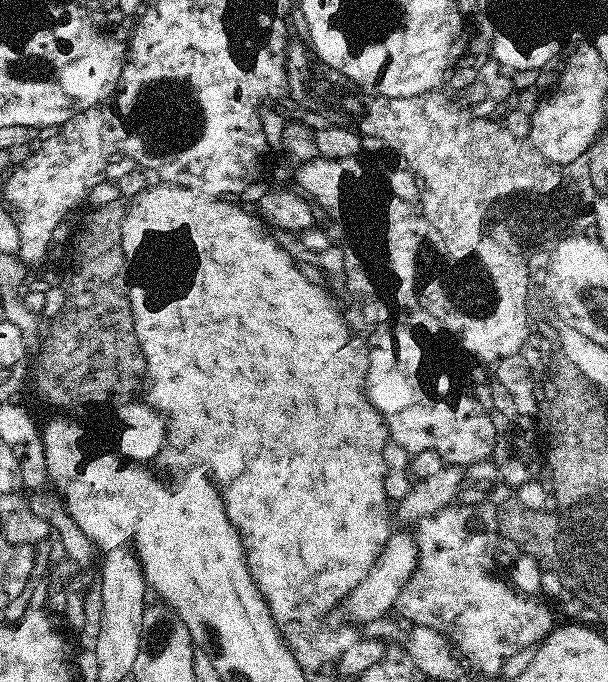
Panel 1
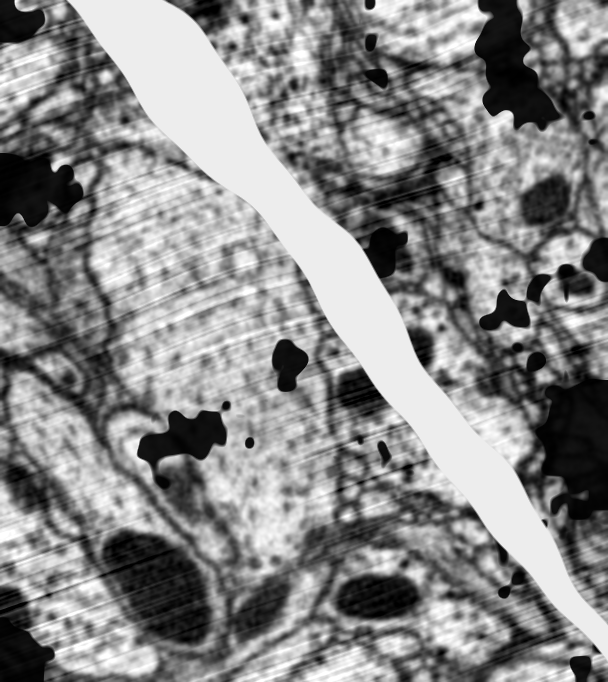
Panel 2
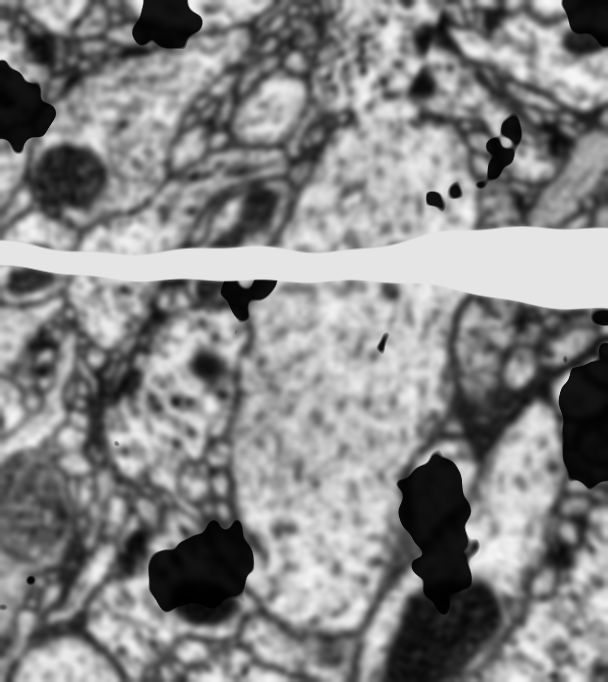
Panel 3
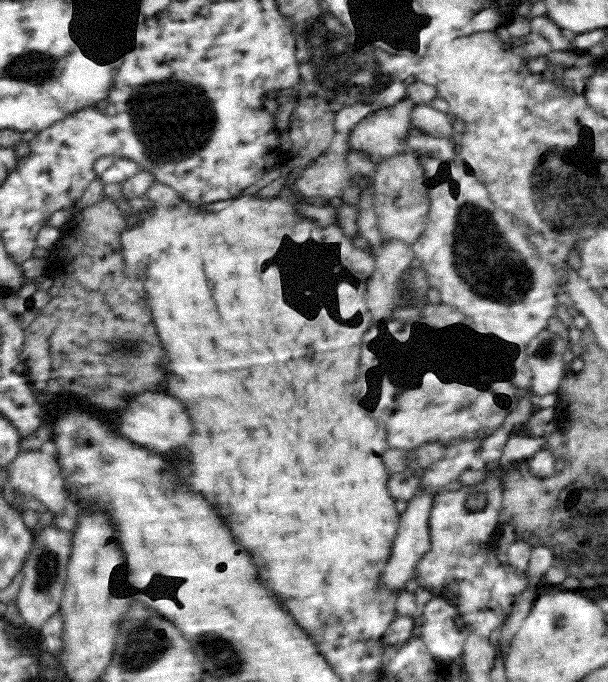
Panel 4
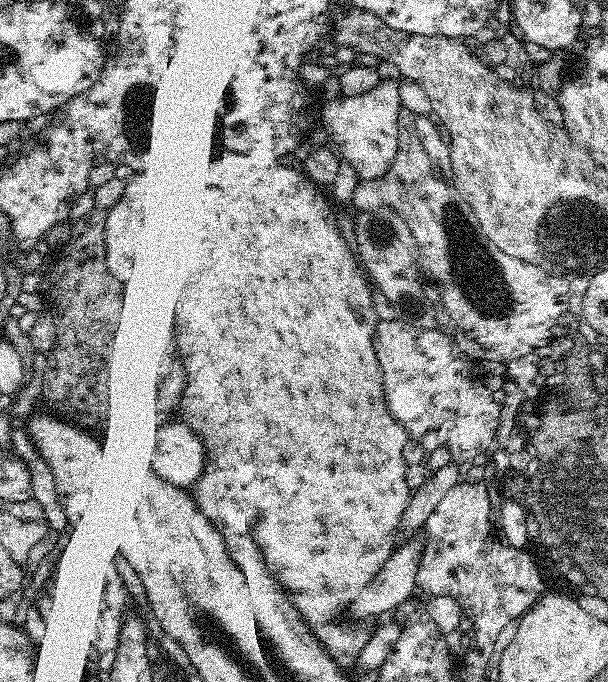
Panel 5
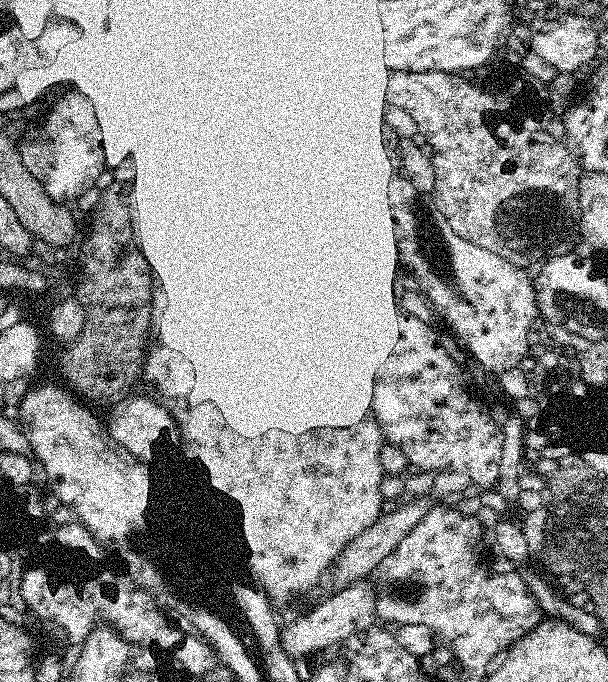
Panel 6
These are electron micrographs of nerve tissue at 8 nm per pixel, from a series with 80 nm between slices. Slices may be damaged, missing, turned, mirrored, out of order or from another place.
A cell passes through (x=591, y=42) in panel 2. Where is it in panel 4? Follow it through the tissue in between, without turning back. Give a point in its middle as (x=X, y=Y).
(x=576, y=0)

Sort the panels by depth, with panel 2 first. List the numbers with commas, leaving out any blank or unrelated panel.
2, 3, 6, 5, 1, 4

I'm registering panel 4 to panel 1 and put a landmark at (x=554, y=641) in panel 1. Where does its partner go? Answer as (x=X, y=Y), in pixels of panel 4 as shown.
(x=539, y=611)

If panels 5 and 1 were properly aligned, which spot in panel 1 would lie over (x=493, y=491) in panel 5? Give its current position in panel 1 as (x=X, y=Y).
(x=499, y=527)

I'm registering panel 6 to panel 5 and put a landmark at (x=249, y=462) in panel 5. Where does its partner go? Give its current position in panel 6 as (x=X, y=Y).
(x=222, y=476)

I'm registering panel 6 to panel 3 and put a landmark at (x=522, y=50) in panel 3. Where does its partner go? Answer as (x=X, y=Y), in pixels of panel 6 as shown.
(x=52, y=32)

